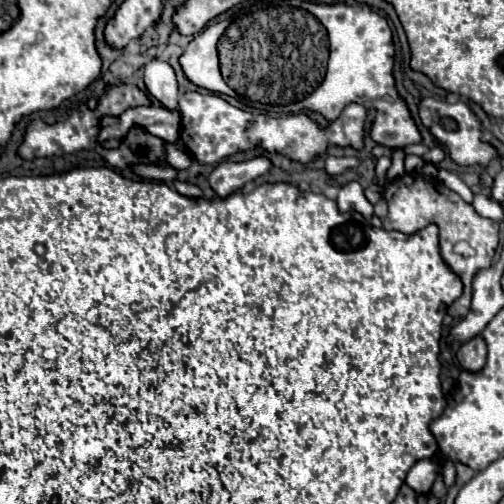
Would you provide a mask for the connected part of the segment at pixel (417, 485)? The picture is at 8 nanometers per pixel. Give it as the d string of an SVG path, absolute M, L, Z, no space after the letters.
M420 460L410 468L410 472L406 476L406 484L410 488L414 488L418 494L428 494L434 484L436 472L440 472L440 470L442 468L434 460Z

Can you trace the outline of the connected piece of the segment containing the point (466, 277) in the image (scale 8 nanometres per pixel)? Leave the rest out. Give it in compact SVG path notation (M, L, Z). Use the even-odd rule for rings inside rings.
M404 174L404 176L388 182L384 186L384 190L382 190L382 198L388 202L388 216L384 218L384 230L396 230L396 232L402 232L402 234L414 234L414 232L429 224L438 226L438 232L440 232L440 254L442 254L444 262L450 266L450 270L454 274L458 274L462 284L464 284L464 294L446 308L446 314L452 316L452 318L466 316L468 310L470 310L470 298L472 298L472 294L470 294L472 278L474 278L474 274L478 270L490 266L490 262L494 258L494 252L498 248L498 242L500 242L500 238L498 238L498 222L482 218L470 204L466 204L456 192L452 192L444 184L424 180L422 176L416 176L416 174ZM460 240L466 240L476 250L476 254L472 258L462 258L460 254L452 252L452 246L456 242L460 242Z

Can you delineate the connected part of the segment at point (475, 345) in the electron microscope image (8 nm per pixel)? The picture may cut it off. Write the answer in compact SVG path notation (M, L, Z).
M476 336L468 342L464 342L460 346L460 350L456 352L456 358L464 370L470 370L470 372L482 370L482 366L486 364L486 342L484 342L484 338Z

